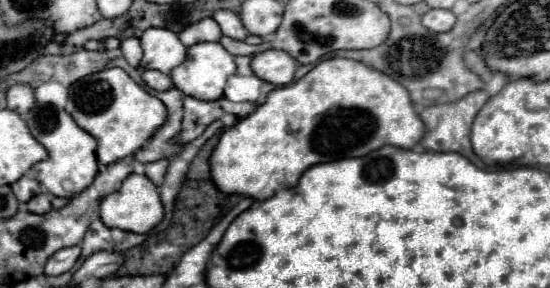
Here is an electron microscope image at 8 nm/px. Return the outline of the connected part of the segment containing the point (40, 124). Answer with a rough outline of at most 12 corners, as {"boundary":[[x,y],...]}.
{"boundary":[[65,109],[23,115],[49,159],[27,175],[73,197],[97,175],[97,141]]}

